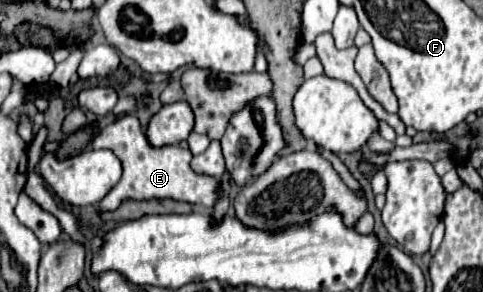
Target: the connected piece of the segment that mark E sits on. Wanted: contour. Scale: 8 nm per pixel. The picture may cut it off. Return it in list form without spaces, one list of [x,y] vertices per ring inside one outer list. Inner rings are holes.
[[[133,115],[119,117],[115,123],[107,125],[99,135],[93,137],[91,147],[103,147],[111,149],[123,163],[123,177],[109,191],[109,195],[99,203],[103,211],[113,211],[119,207],[123,199],[175,199],[185,201],[191,205],[201,205],[207,209],[213,209],[219,199],[221,181],[217,181],[211,175],[199,175],[191,169],[191,151],[181,149],[179,145],[165,145],[165,147],[151,147],[139,119]]]

